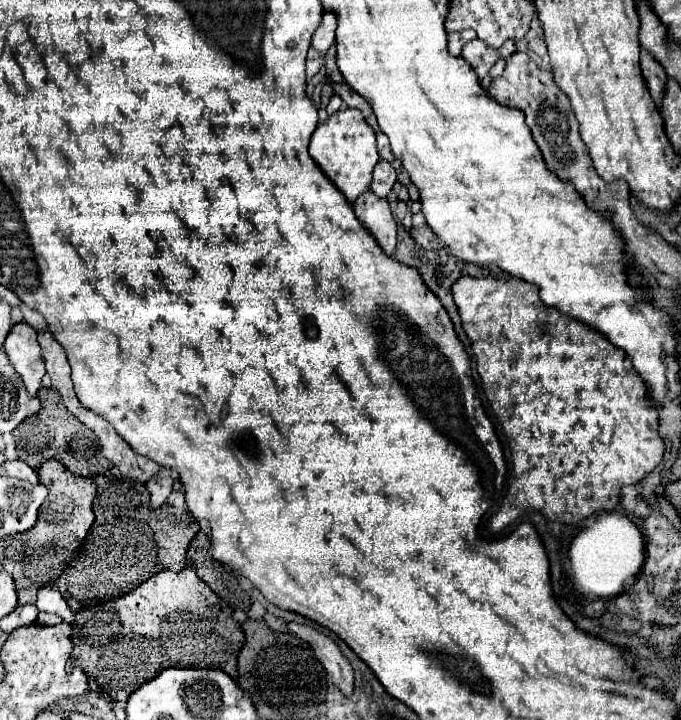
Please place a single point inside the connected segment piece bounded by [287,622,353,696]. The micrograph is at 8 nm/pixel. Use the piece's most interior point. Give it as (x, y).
(328, 652)

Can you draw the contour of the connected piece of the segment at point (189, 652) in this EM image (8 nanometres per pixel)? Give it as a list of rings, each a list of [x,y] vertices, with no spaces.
[[[187,564],[187,568],[175,572],[165,568],[155,576],[147,578],[143,584],[127,592],[127,596],[111,598],[103,604],[95,604],[91,608],[83,608],[75,612],[73,622],[73,652],[71,660],[83,668],[83,672],[97,682],[103,694],[109,694],[117,704],[125,704],[127,696],[135,692],[147,680],[153,680],[165,668],[219,668],[229,676],[237,678],[237,654],[243,646],[243,630],[239,622],[233,620],[233,610],[197,576],[195,568]]]

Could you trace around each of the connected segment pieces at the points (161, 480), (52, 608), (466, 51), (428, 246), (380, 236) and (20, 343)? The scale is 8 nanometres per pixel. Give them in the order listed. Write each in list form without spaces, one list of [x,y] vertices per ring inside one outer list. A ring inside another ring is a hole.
[[[161,468],[161,472],[157,476],[153,476],[147,484],[147,490],[151,494],[151,502],[149,506],[151,508],[159,508],[165,504],[167,496],[171,494],[171,486],[173,486],[173,476],[171,476],[171,470],[167,468]]]
[[[41,588],[39,590],[39,596],[37,596],[37,602],[35,606],[39,610],[45,610],[45,612],[53,612],[53,614],[59,614],[63,620],[71,620],[71,610],[65,602],[65,598],[57,592],[57,590],[51,590],[51,588]]]
[[[471,40],[463,46],[463,60],[469,62],[473,66],[473,70],[479,74],[479,78],[483,78],[485,74],[489,74],[491,66],[501,58],[499,50],[491,50],[487,44],[483,44],[483,40]]]
[[[423,226],[423,228],[413,228],[411,230],[411,236],[415,238],[415,242],[421,246],[421,248],[425,248],[425,250],[437,250],[437,248],[441,248],[441,244],[439,244],[439,238],[431,232],[431,228],[427,228],[427,226]]]
[[[371,190],[359,196],[359,200],[353,202],[353,212],[361,220],[361,224],[373,234],[373,238],[379,242],[383,252],[387,256],[395,254],[395,234],[397,224],[393,220],[393,214],[389,210],[389,204],[385,198],[375,196]]]
[[[27,322],[13,324],[3,344],[3,350],[7,352],[13,368],[21,374],[27,392],[31,396],[37,396],[41,378],[45,374],[45,362],[37,342],[37,332]]]

